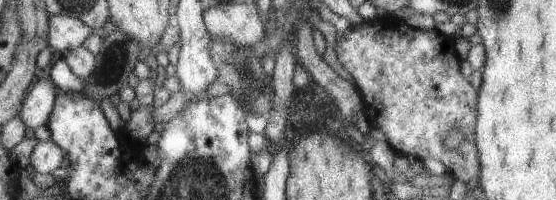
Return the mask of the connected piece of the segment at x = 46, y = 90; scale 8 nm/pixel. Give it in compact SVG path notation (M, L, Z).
M49 77L38 78L38 83L24 96L18 117L28 128L36 129L47 123L56 99L56 84Z

